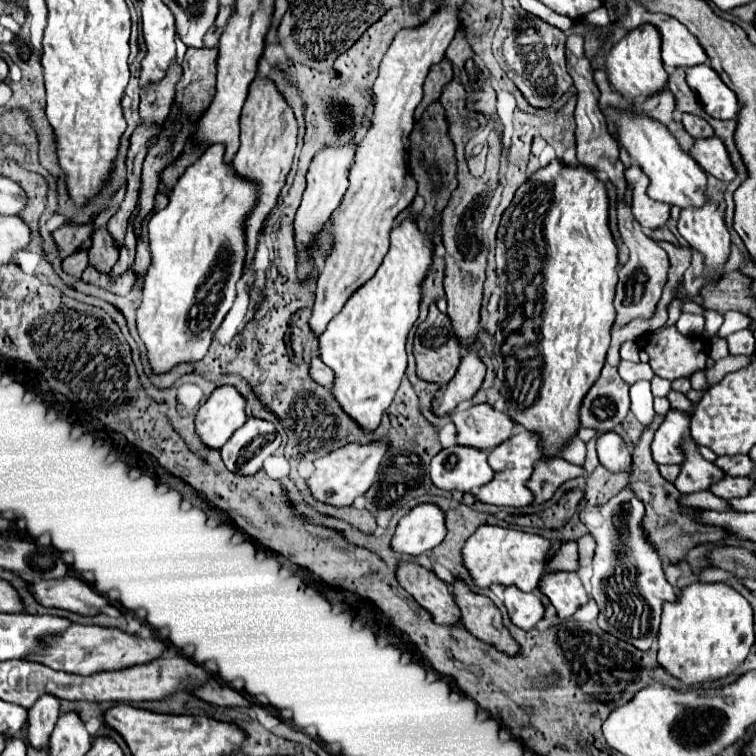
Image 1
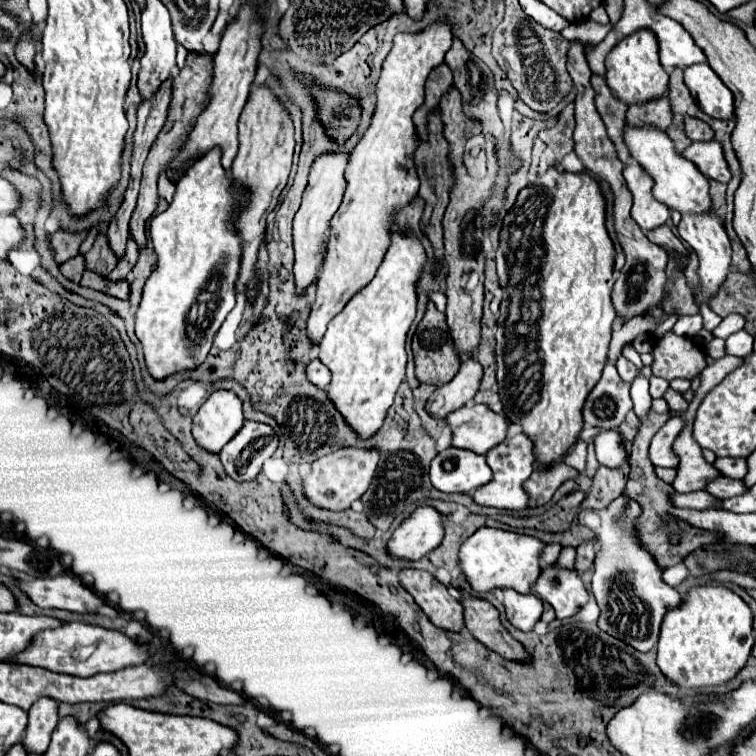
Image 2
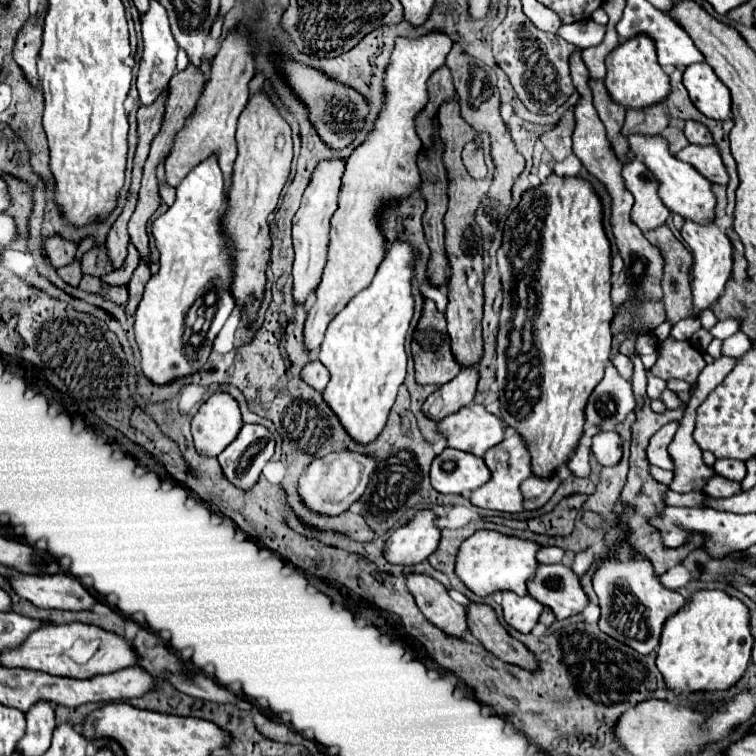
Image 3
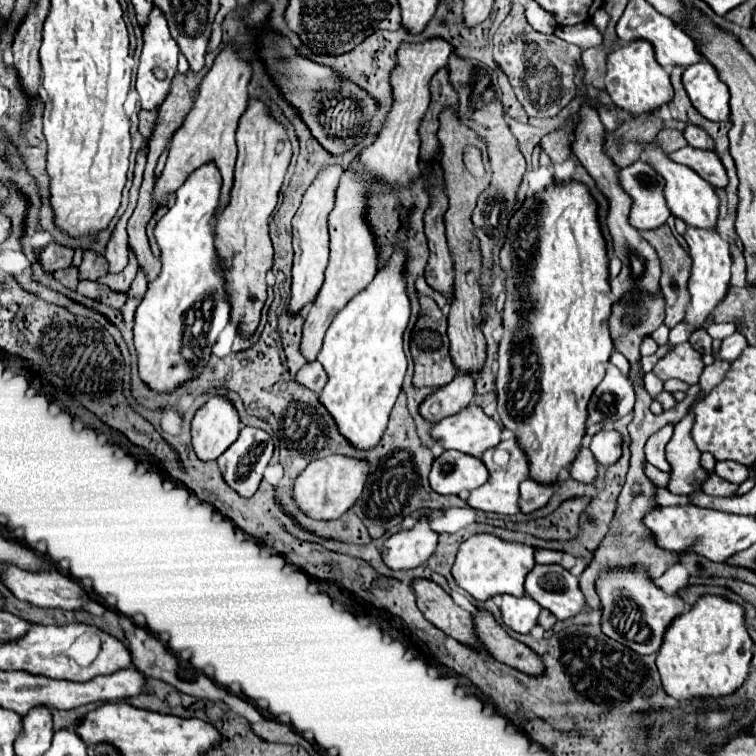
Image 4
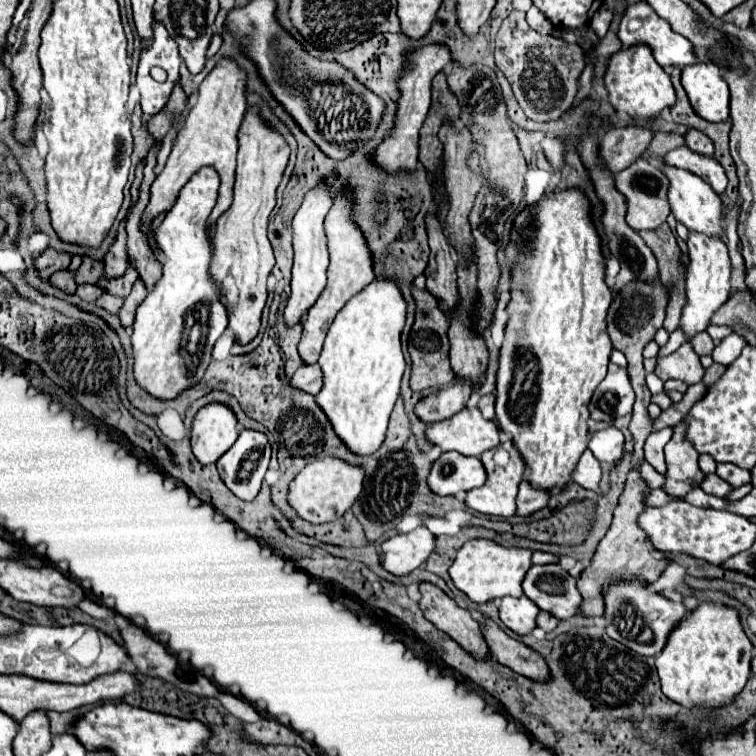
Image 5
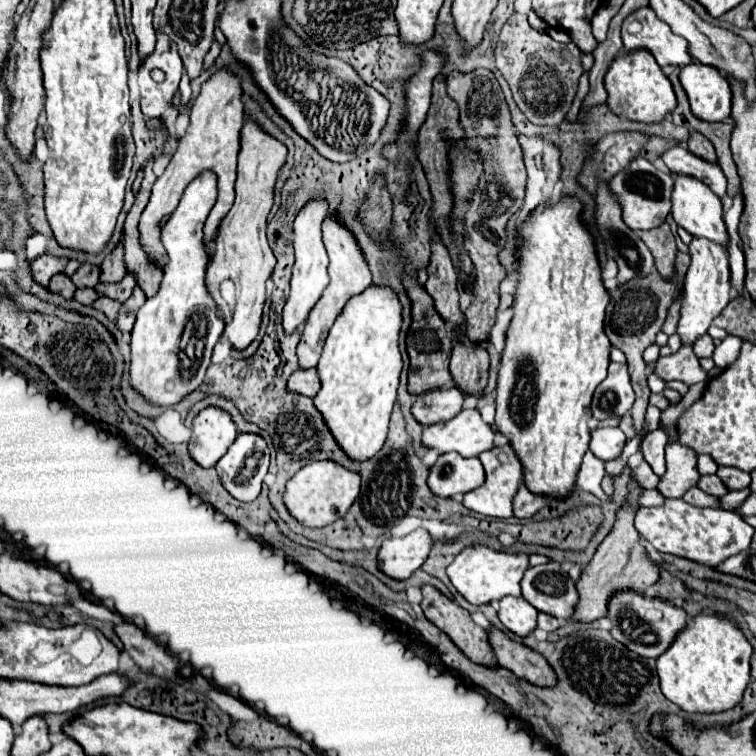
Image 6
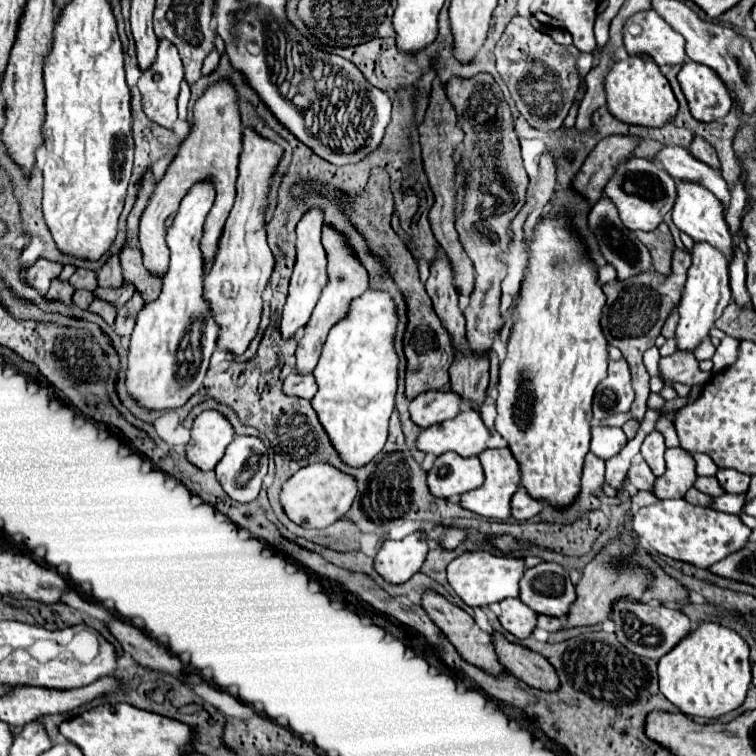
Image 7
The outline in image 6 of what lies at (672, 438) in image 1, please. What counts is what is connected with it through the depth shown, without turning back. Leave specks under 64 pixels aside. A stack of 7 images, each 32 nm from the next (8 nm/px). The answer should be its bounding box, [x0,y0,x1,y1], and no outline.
[642,430,668,476]

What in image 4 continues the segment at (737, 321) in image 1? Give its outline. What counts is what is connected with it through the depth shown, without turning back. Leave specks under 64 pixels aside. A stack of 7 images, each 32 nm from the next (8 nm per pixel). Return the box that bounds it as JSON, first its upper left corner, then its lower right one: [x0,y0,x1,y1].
[706,324,736,340]

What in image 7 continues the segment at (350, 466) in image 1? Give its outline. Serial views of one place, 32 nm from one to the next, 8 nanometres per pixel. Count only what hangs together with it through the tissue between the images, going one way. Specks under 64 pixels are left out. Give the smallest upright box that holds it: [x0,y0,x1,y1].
[280,462,356,528]

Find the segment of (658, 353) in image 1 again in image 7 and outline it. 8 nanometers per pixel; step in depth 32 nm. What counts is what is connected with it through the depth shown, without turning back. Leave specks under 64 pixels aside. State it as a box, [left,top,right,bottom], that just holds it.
[660,352,712,386]

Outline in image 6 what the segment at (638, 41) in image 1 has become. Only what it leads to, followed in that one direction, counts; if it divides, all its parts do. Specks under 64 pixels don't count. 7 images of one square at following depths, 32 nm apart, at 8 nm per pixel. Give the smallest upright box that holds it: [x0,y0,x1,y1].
[604,50,676,124]

